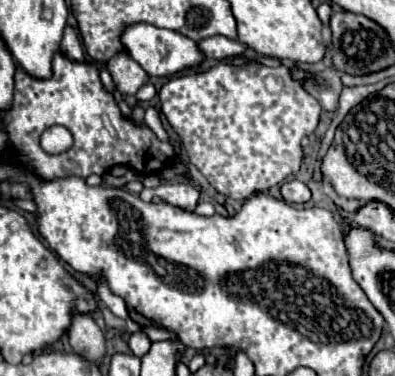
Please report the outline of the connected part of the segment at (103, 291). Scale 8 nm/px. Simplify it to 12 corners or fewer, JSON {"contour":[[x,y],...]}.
{"contour":[[105,282],[97,286],[101,302],[119,318],[127,318],[123,298],[111,294]]}

